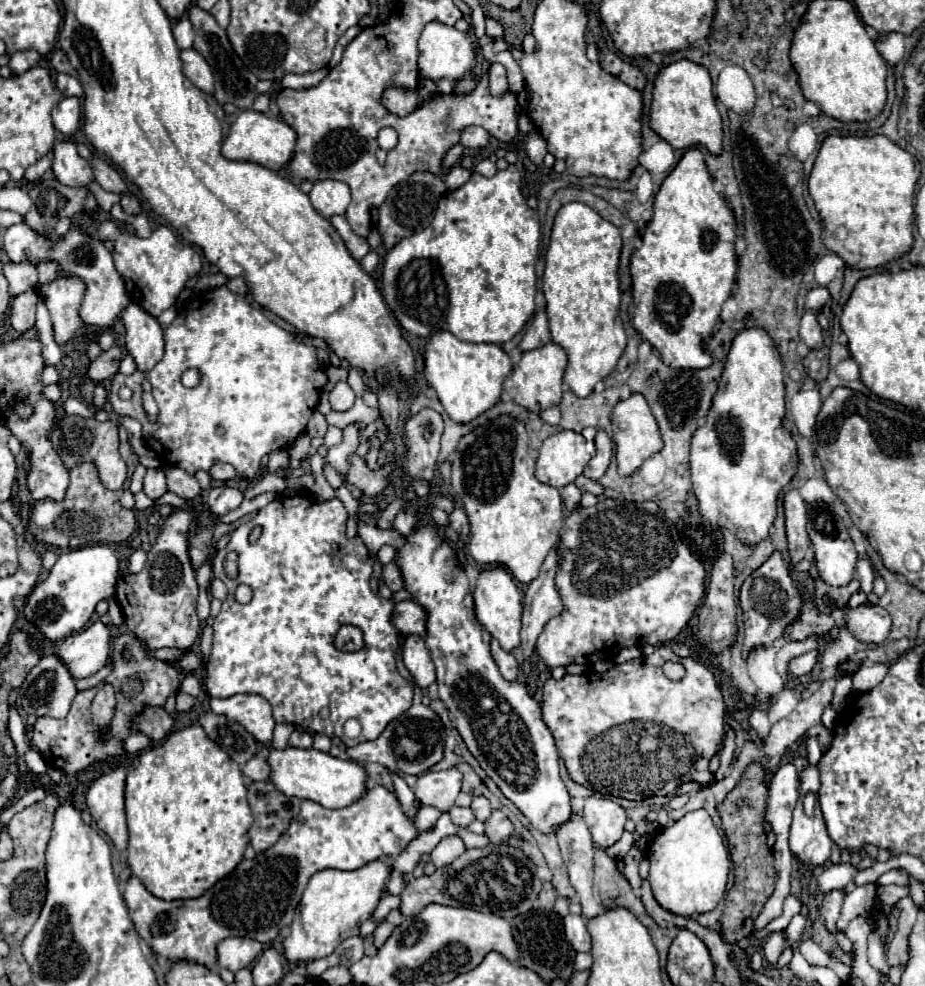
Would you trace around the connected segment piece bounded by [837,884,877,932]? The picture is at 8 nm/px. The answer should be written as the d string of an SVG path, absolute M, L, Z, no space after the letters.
M865 884L865 886L859 886L855 888L851 894L845 896L843 900L843 908L841 908L841 914L839 914L839 920L837 920L837 930L839 932L845 932L847 924L857 918L861 912L865 910L871 910L873 908L873 898L877 894L877 886L875 884Z

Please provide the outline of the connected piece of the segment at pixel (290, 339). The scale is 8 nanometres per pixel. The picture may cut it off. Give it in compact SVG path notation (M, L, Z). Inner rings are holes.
M227 286L197 294L193 300L197 302L187 304L175 322L165 330L165 356L161 362L149 374L115 374L111 380L109 400L119 416L137 418L143 424L143 438L147 446L161 458L161 462L195 474L197 470L209 470L217 460L221 460L231 464L237 474L241 474L241 480L251 480L265 454L273 452L279 442L283 442L281 448L287 448L299 434L305 432L305 426L317 408L321 390L327 384L327 374L317 362L313 346L297 342L291 332L273 324L243 296L227 290ZM189 368L201 370L201 382L195 388L183 388L181 384L181 374ZM143 378L151 382L155 402L159 404L157 422L149 422L145 418L139 402ZM121 386L129 386L133 390L129 400L119 400L117 390Z

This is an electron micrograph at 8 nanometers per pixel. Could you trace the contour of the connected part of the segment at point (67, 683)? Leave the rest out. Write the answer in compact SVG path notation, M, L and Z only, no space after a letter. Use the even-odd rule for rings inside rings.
M45 656L19 688L19 704L27 714L63 718L75 698L75 682L57 656Z

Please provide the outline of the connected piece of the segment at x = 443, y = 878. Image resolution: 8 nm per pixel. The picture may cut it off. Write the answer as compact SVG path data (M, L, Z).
M509 844L469 848L453 864L437 868L429 876L423 874L421 878L409 880L401 894L399 910L403 916L415 916L431 902L443 906L473 908L483 914L497 914L505 920L511 920L517 914L525 914L527 910L531 910L533 902L533 874L527 866L527 856L523 854L523 850L513 848Z

